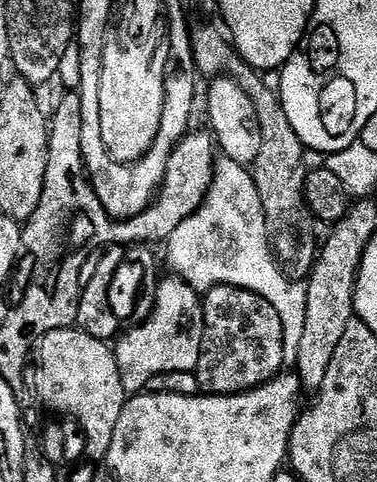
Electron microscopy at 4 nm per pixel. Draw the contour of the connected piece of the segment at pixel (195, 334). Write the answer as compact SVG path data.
M180 277L162 278L158 285L154 309L141 323L130 326L129 335L122 334L115 343L119 377L126 392L141 393L148 388L151 377L176 371L196 372L201 356L201 336L193 322L198 322L203 303L190 283Z

